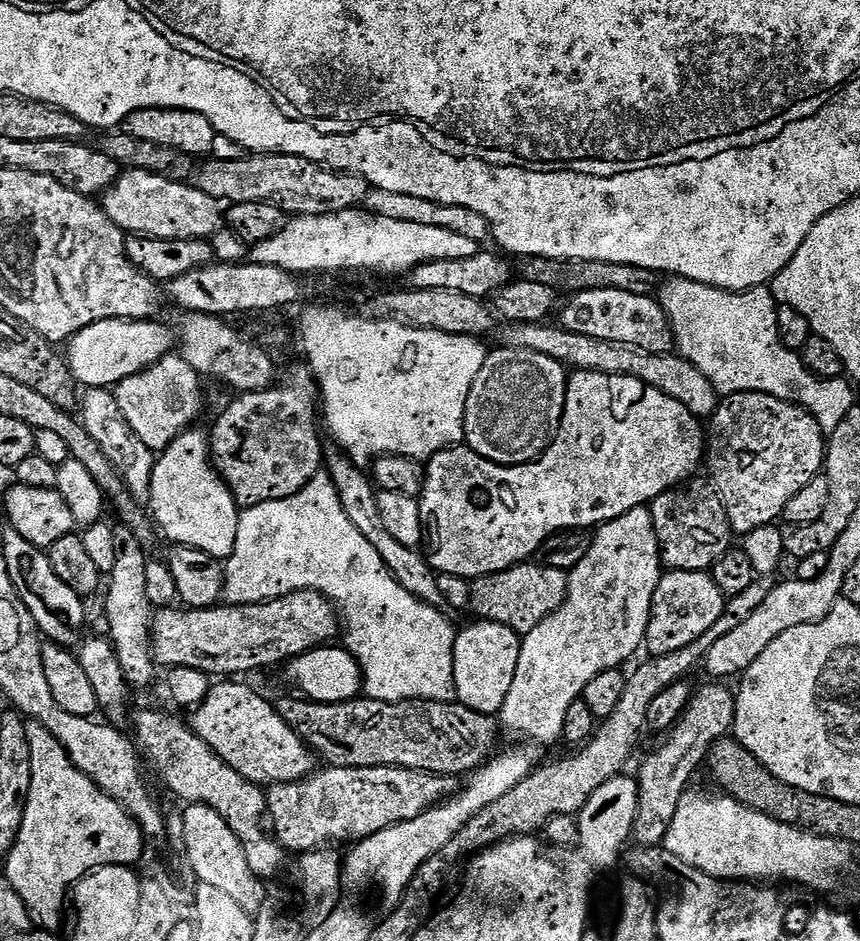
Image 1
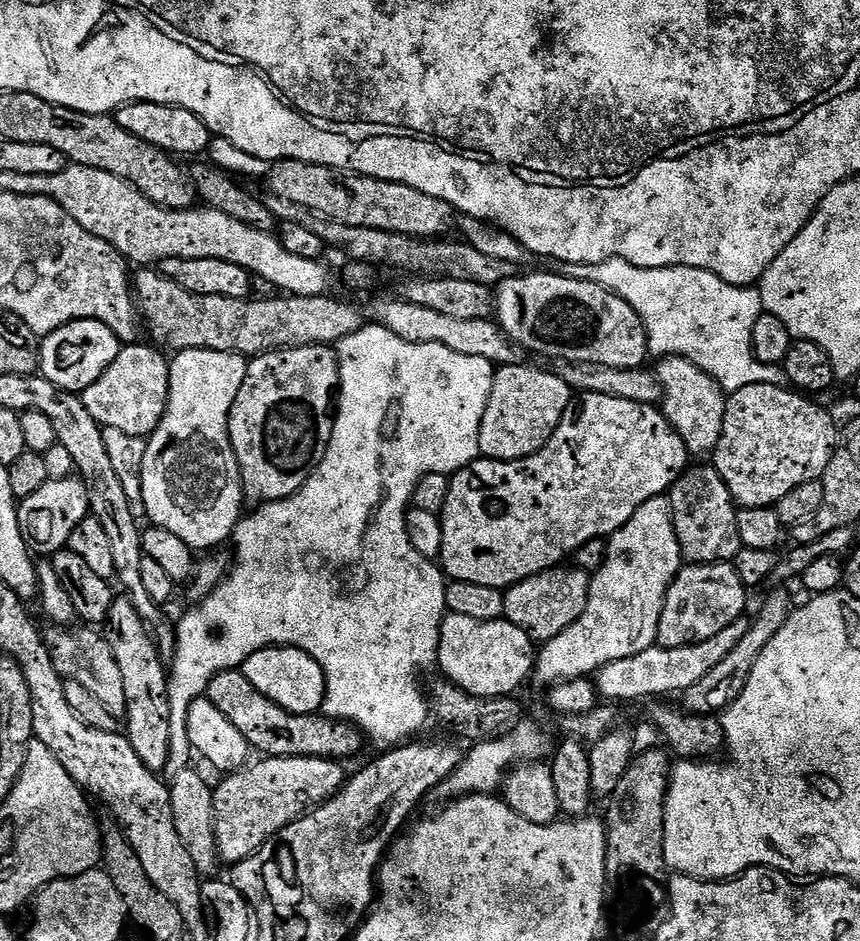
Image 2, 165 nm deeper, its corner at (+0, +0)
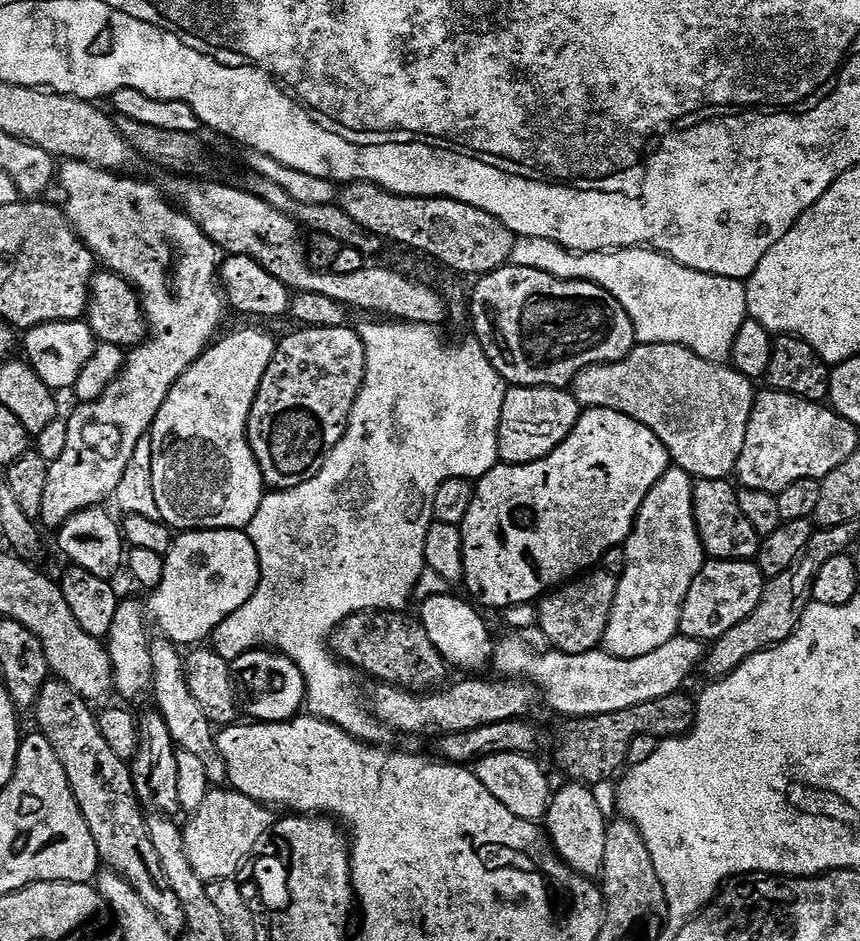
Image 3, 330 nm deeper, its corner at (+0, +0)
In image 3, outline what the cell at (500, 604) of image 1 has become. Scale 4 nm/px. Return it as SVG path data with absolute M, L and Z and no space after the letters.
M592 570L575 582L560 585L543 595L536 609L538 632L549 640L551 647L571 656L595 652L601 647L606 622L616 597L617 577L603 570Z

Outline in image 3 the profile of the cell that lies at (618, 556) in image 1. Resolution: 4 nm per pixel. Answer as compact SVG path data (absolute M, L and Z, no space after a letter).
M672 466L662 474L662 478L646 494L642 506L636 515L636 523L632 525L632 533L623 545L628 565L616 582L616 597L610 616L606 622L603 651L620 660L638 658L642 654L650 654L650 650L658 650L658 646L666 646L680 631L680 611L684 605L686 594L692 585L692 579L700 573L706 563L704 543L694 522L694 506L692 505L692 486L694 480L681 468Z

